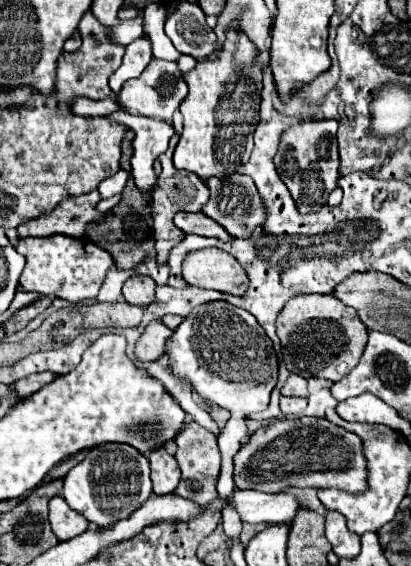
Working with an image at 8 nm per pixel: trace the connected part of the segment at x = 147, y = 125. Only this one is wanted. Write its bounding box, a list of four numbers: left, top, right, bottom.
[105,111,175,191]

